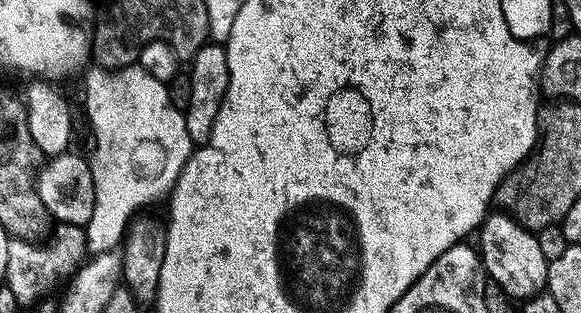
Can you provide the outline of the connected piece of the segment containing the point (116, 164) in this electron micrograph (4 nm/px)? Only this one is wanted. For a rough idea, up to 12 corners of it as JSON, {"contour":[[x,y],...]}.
{"contour":[[138,63],[84,77],[95,143],[86,252],[120,246],[193,142]]}

